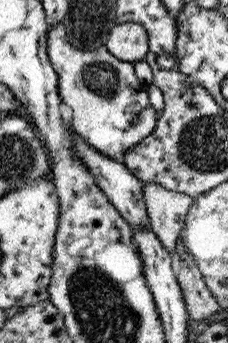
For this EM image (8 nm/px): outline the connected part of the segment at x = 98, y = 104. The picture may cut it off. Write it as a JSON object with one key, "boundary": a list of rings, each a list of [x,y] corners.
{"boundary":[[[62,23],[49,27],[49,59],[52,60],[53,69],[59,75],[62,102],[67,104],[73,112],[71,128],[98,151],[122,162],[124,154],[129,149],[137,146],[139,142],[149,137],[149,134],[153,134],[153,130],[156,130],[157,110],[151,108],[149,104],[149,96],[147,96],[149,84],[137,79],[133,63],[118,60],[109,52],[106,45],[93,50],[77,50],[70,45],[68,37]]]}

